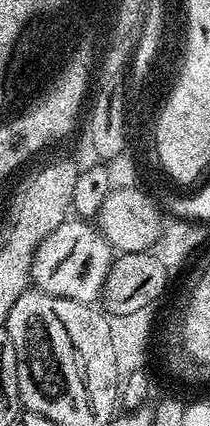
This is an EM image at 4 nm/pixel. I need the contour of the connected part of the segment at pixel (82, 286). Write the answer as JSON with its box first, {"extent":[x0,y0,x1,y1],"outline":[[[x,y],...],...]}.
{"extent":[30,219,112,303],"outline":[[[71,219],[60,223],[60,227],[56,227],[38,244],[30,263],[30,279],[33,288],[43,293],[94,303],[99,300],[111,264],[112,248],[105,237],[93,224],[82,219]]]}

